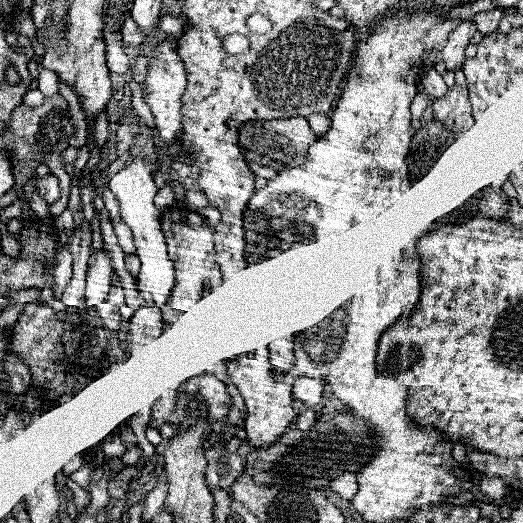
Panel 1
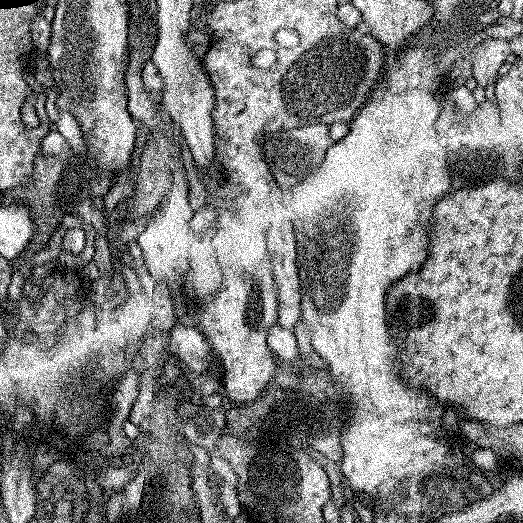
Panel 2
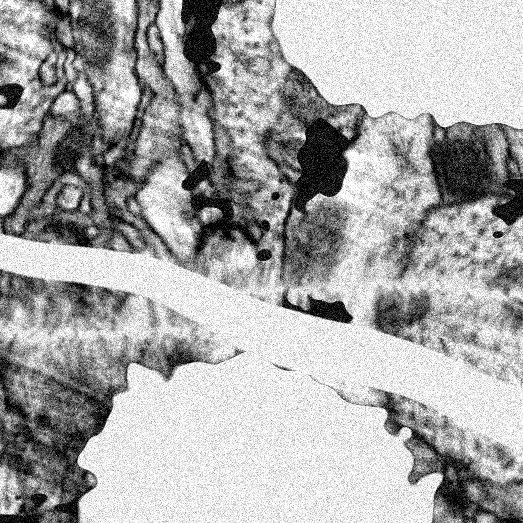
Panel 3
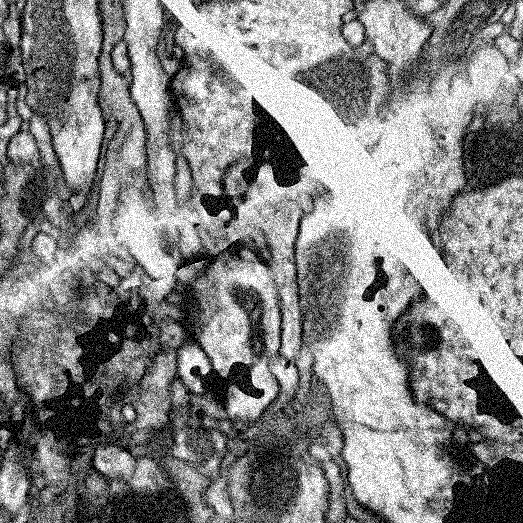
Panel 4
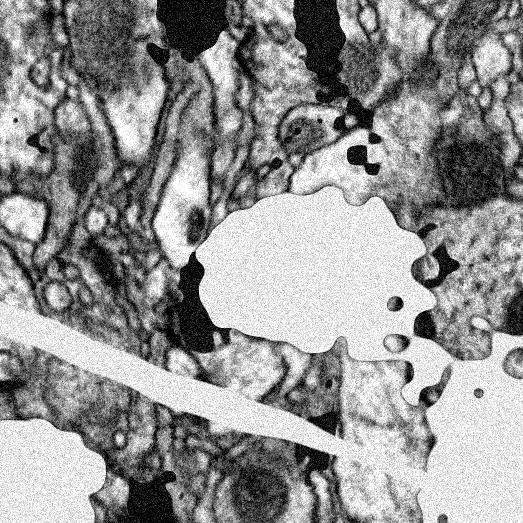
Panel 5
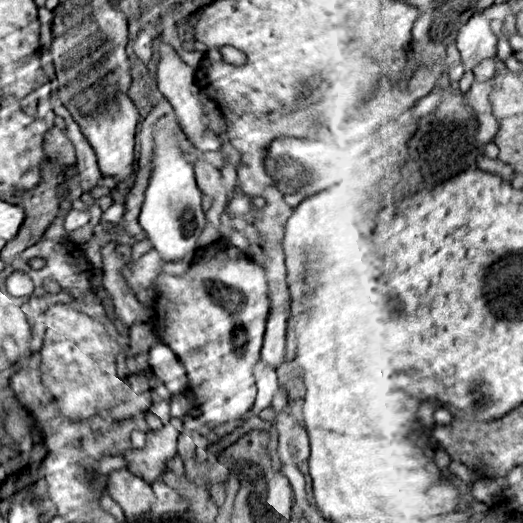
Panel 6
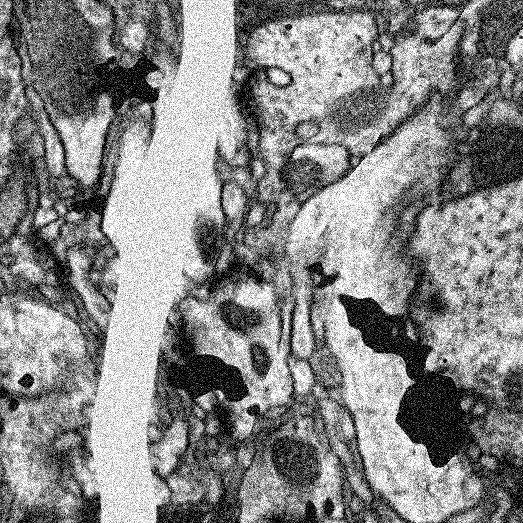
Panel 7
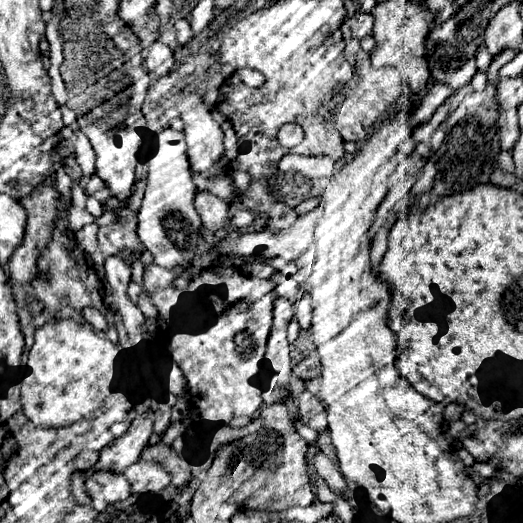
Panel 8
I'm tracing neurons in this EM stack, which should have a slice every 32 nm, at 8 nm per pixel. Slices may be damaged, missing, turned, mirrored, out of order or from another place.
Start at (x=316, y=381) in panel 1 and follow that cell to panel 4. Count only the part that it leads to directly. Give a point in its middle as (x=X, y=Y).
(x=288, y=376)

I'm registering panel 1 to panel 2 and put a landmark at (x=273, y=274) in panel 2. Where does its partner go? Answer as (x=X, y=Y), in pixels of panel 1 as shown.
(x=222, y=266)

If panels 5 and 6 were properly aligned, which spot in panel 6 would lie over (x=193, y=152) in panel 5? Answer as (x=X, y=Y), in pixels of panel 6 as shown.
(x=173, y=162)

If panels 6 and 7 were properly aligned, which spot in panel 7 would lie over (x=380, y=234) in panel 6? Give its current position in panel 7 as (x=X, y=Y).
(x=424, y=230)

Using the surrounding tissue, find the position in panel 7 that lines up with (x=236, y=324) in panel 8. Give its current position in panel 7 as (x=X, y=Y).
(x=252, y=339)

